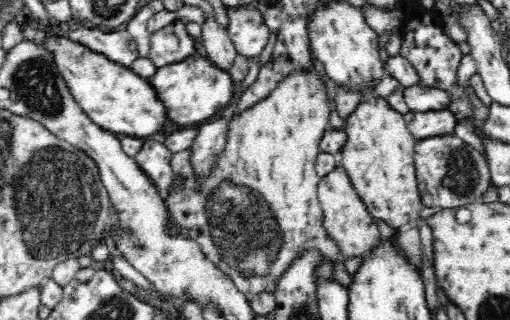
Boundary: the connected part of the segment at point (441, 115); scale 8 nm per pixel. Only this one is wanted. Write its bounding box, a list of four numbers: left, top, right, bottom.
[402,108,456,141]

